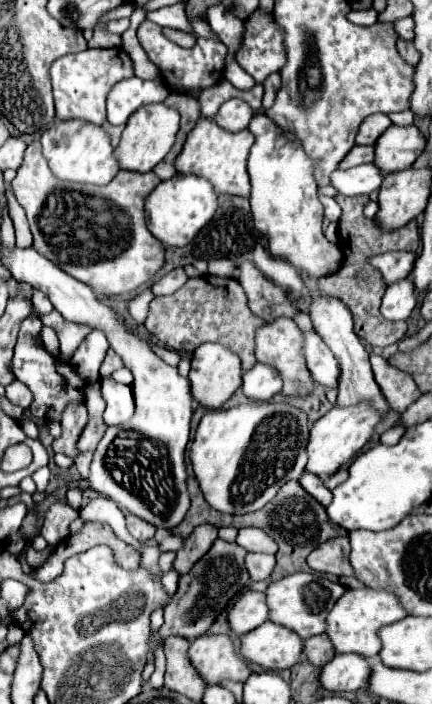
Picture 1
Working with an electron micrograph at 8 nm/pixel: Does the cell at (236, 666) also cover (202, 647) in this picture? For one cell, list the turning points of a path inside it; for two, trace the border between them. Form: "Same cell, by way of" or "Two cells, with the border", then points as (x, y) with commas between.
Same cell, by way of (223, 664)

